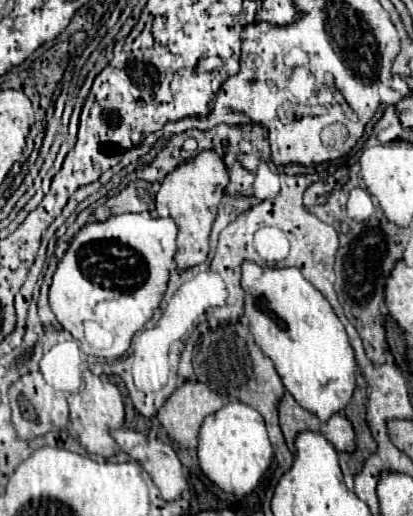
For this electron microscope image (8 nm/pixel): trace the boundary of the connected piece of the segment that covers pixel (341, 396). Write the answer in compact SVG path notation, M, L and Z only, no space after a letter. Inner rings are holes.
M243 262L243 280L241 284L243 290L247 292L245 296L245 310L247 310L247 320L249 320L249 330L255 336L257 346L263 350L265 356L269 356L275 364L277 374L281 376L287 392L311 414L317 414L321 418L321 422L327 422L333 414L341 412L349 398L353 396L355 390L355 376L357 376L357 360L355 360L355 352L349 344L347 332L343 328L343 324L339 322L337 314L333 312L333 308L329 306L327 298L309 282L303 278L303 274L297 268L261 268L253 262ZM253 296L265 296L269 310L273 310L281 320L285 320L287 328L281 330L277 328L277 324L273 322L273 318L265 312L261 312L259 308L255 308L255 300Z

